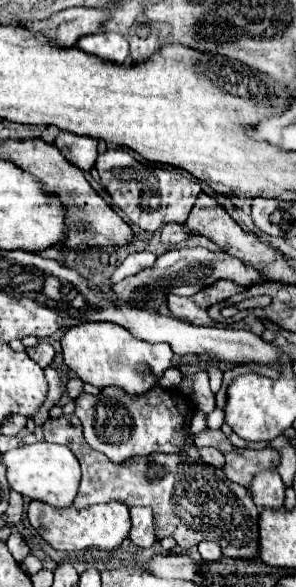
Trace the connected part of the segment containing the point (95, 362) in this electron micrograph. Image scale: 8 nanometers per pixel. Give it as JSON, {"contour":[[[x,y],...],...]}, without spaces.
{"contour":[[[84,322],[80,326],[70,328],[60,342],[64,362],[70,370],[78,374],[78,378],[96,388],[118,386],[128,394],[148,392],[168,368],[200,364],[200,356],[196,354],[176,356],[168,344],[150,344],[146,340],[134,338],[126,328],[116,326],[112,322]]]}

